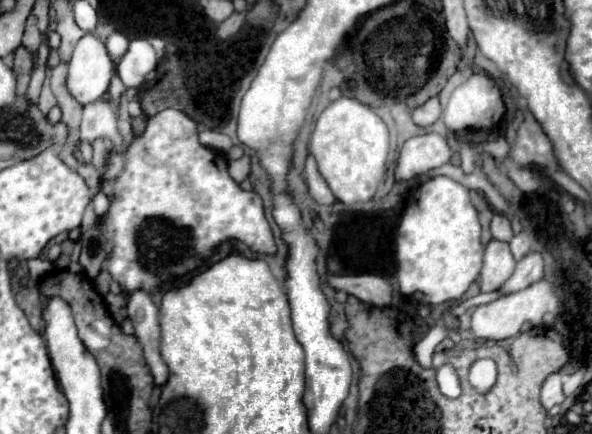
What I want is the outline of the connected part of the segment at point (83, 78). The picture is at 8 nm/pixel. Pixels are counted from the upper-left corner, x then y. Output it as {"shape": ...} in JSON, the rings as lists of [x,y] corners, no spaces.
{"shape":[[[94,34],[80,38],[68,62],[68,92],[76,98],[76,102],[86,106],[106,94],[110,76],[112,60],[104,42]]]}

